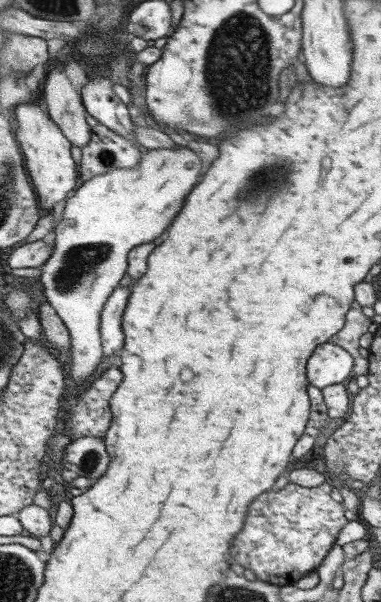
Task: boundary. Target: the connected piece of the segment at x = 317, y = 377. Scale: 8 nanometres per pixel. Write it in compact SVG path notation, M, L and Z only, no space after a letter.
M325 342L325 347L308 361L309 385L323 389L333 384L341 384L351 373L350 352L344 348Z

